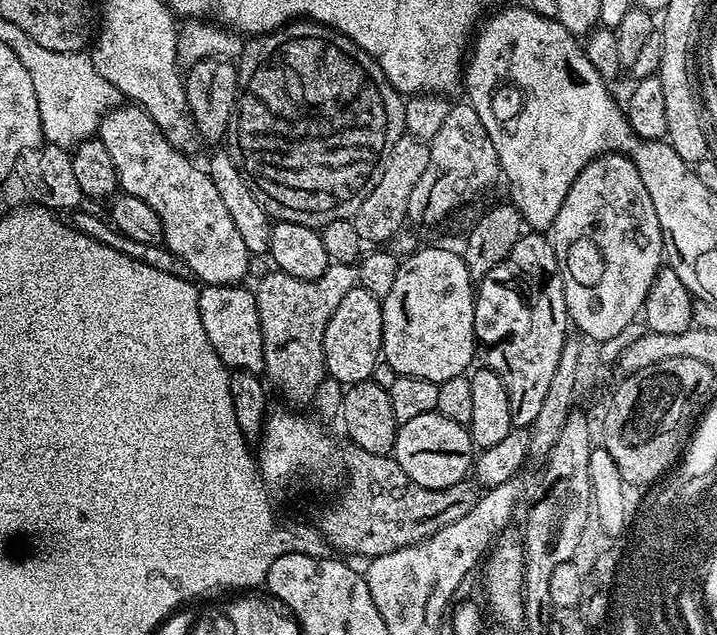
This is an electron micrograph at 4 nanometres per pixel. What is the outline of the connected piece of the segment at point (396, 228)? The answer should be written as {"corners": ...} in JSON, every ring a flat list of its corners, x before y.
{"corners":[[405,134,398,138,398,142,394,142,386,158,386,170,382,170,382,179,378,186,374,186,374,190,370,190,370,194,366,194,366,202,358,206,356,215,352,217,358,234,369,245,384,246,400,235,408,220,410,194,414,194,418,178,426,174,426,166,430,166,430,150,425,141]]}

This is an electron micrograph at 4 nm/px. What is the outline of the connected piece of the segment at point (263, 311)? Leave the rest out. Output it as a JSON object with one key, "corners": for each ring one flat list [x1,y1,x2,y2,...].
{"corners":[[333,264,318,278,303,280,294,278,290,274,279,270,269,270,265,276,255,281,256,309,258,322,262,326,262,354,264,355,263,375,276,383,276,388,289,400,289,405,311,405,318,386,326,377,324,366,324,339,326,338,326,322,330,322,330,314,338,310,338,302,350,294,350,290,357,287,360,274,356,264]]}

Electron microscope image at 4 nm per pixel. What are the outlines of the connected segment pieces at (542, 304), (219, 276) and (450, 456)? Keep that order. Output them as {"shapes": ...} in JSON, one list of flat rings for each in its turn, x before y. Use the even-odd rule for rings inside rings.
{"shapes":[[[544,234,521,235,514,250,479,281,474,295,476,338,488,347,483,367,494,370,506,386,512,427,528,428,538,418,562,346,570,335,564,287,551,239]],[[117,106,111,109,101,120,98,133,98,139,104,143,106,150,110,150,110,158,114,158,120,188,127,195,142,198,142,202,146,202,146,206,150,206,150,210,158,214,164,231,164,244,188,267,189,273,197,281,204,280,200,282,205,285,240,284,248,276,250,253,246,242,242,242,242,237,238,235,238,226,234,226,230,213,222,203,222,194,218,194,218,189,203,167,195,168,185,153,170,146,168,139,160,133,158,126,143,108,127,107]],[[440,412,418,414,418,418,403,421,396,429,394,455,398,466,418,486,445,488,454,486,473,471,474,445,472,433,465,425,442,418]]]}

